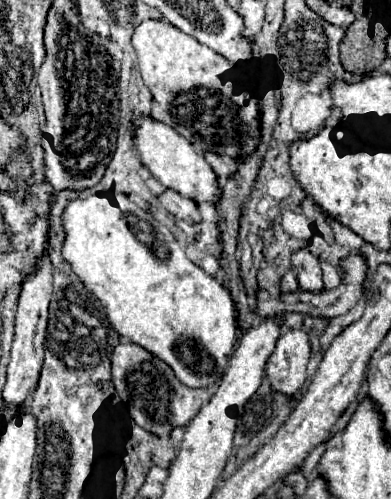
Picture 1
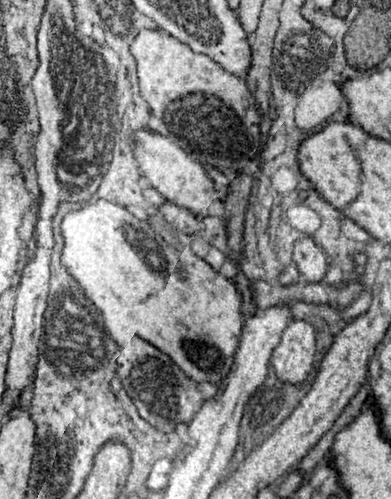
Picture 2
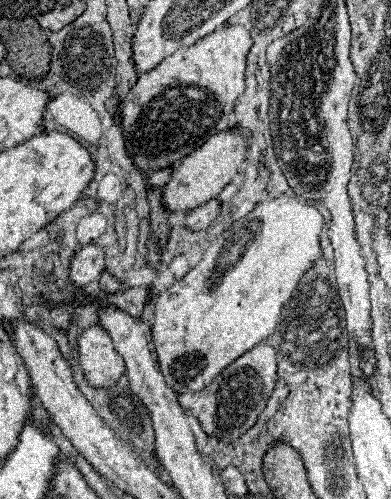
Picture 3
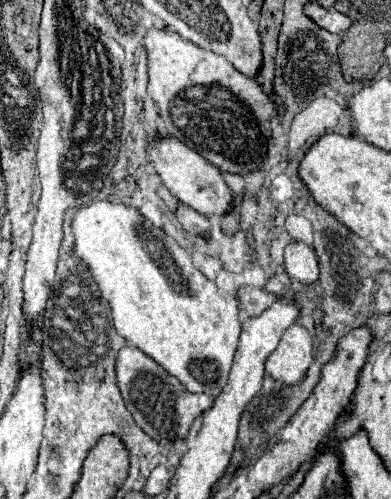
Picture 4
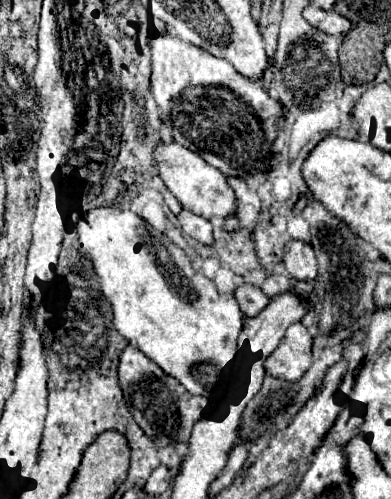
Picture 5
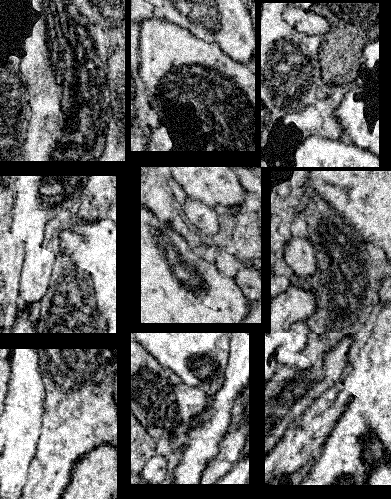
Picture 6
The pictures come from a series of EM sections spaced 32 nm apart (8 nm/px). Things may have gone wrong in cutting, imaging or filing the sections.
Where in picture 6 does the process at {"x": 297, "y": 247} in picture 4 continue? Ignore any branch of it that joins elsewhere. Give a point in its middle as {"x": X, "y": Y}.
{"x": 300, "y": 254}

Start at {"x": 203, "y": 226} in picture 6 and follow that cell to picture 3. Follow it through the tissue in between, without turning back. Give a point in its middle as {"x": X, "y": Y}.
{"x": 198, "y": 220}

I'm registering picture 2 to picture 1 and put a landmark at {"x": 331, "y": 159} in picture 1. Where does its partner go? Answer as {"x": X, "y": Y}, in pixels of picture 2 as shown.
{"x": 335, "y": 151}

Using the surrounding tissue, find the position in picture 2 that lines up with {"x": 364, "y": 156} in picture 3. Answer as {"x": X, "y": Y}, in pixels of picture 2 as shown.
{"x": 22, "y": 164}

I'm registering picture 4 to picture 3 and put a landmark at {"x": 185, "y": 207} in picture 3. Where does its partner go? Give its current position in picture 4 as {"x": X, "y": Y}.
{"x": 205, "y": 207}

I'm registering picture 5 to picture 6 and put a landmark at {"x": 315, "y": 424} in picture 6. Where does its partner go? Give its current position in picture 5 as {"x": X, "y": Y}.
{"x": 303, "y": 434}

